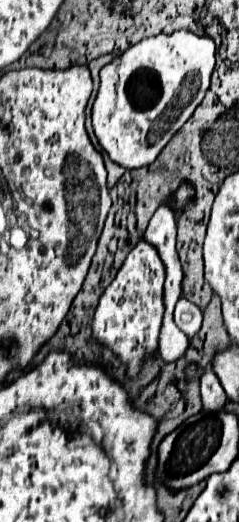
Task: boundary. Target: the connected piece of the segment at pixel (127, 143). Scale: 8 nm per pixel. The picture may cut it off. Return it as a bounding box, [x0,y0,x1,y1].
[91,30,215,168]

